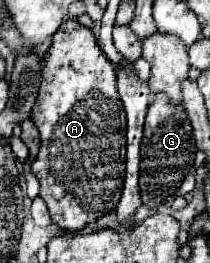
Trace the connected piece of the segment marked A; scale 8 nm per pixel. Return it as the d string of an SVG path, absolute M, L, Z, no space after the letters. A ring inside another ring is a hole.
M64 22L52 38L42 68L42 84L32 108L32 122L40 132L40 152L32 162L32 174L40 180L40 198L48 204L52 222L62 230L78 232L86 224L112 212L122 196L126 170L126 114L116 90L116 70L102 54L90 28L80 22ZM70 162L96 162L90 166L70 166Z

